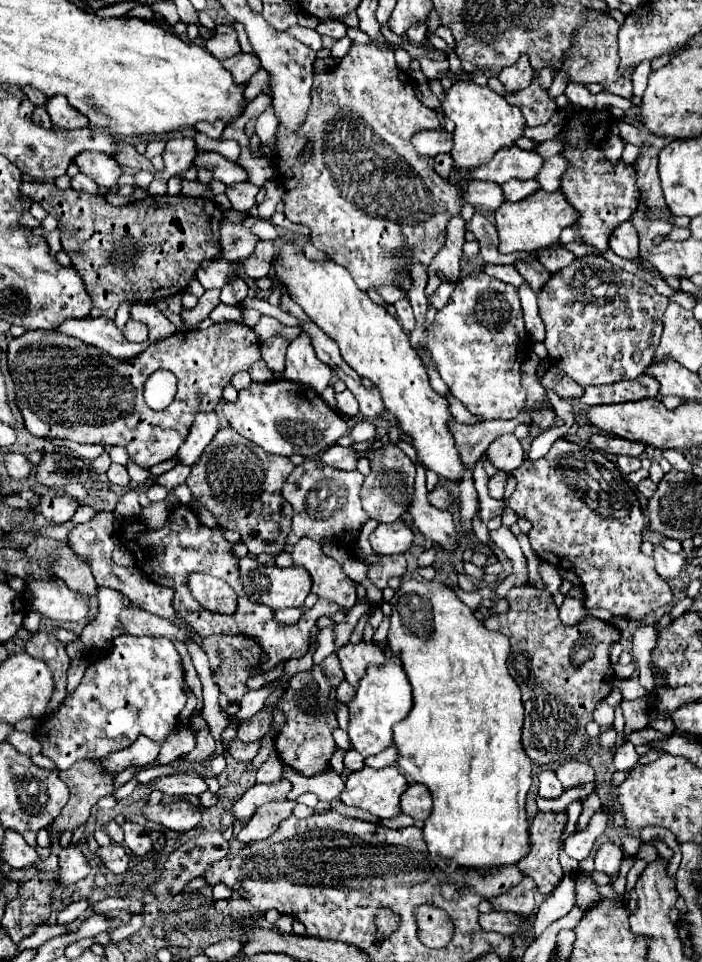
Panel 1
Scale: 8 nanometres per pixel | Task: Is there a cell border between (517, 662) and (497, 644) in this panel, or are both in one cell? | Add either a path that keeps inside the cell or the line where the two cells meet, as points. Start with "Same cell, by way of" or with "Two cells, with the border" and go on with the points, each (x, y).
Two cells, with the border (482, 622), (486, 629), (499, 631), (510, 640), (511, 651), (507, 660), (507, 666), (511, 676), (520, 686), (521, 700), (525, 709), (522, 742)

